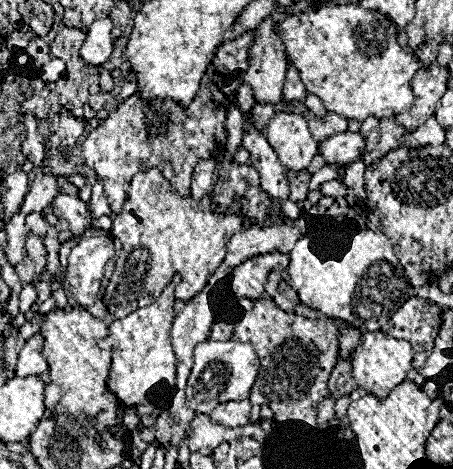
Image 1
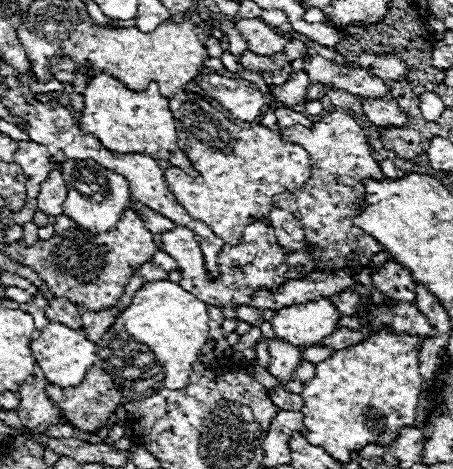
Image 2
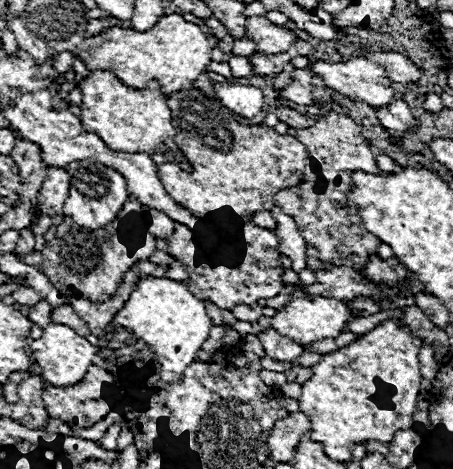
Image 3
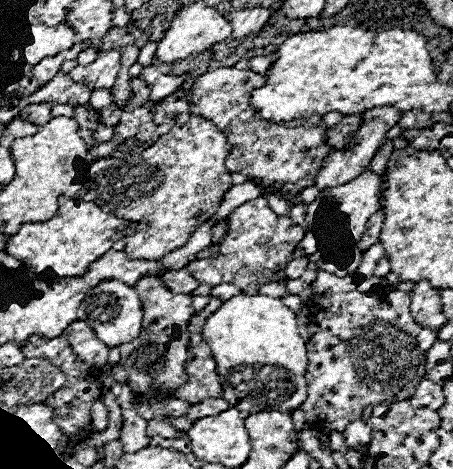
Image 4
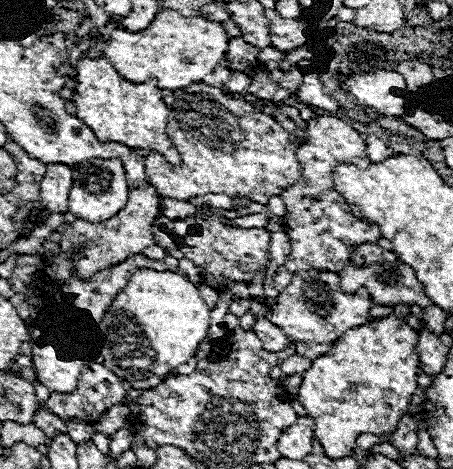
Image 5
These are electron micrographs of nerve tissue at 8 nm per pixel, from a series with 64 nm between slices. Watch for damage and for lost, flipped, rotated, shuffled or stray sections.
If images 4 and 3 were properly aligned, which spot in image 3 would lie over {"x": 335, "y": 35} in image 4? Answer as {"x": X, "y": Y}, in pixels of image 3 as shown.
{"x": 451, "y": 198}

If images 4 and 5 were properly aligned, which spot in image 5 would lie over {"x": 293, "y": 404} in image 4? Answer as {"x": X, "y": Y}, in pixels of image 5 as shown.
{"x": 133, "y": 391}

